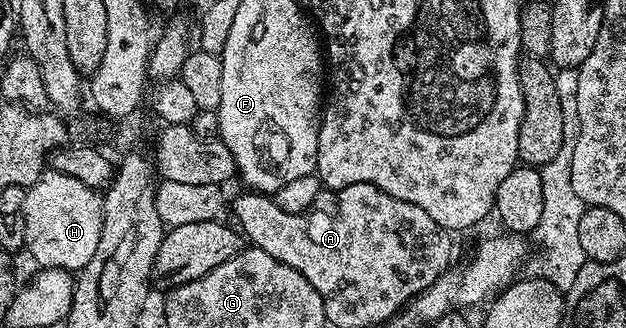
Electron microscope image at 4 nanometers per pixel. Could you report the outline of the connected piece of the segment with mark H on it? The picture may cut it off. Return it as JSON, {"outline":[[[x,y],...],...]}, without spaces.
{"outline":[[[44,170],[43,174],[25,193],[25,251],[39,262],[40,268],[56,267],[70,273],[82,271],[97,249],[97,241],[101,241],[101,225],[103,224],[103,195],[96,188],[81,185],[77,177],[65,177],[65,173]]]}

